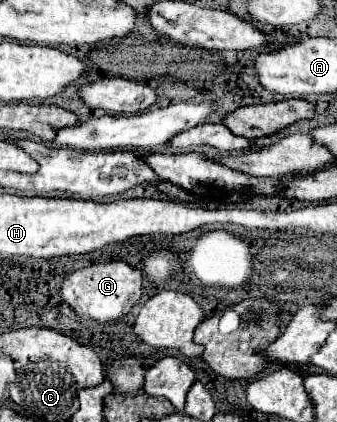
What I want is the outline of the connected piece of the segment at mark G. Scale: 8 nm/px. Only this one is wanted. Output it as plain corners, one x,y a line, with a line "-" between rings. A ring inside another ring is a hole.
111,260
103,264
91,264
67,276
61,286
61,296
63,296
63,302
69,304
81,320
111,324
121,320
139,302
141,282
143,282
143,276
137,268
121,260

